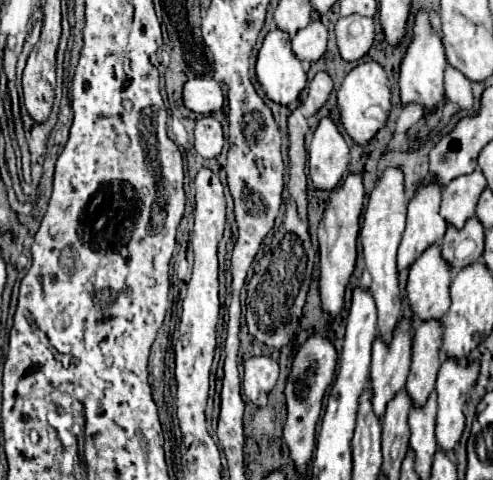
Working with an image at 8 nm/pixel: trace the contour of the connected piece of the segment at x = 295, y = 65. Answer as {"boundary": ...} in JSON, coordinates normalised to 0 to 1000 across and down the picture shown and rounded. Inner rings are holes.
{"boundary":[[[552,60],[540,77],[535,90],[523,106],[523,127],[519,127],[519,160],[540,198],[568,219],[588,219],[592,210],[604,206],[609,190],[621,181],[621,148],[613,144],[609,123],[596,115],[588,102],[588,73],[572,60]]]}

